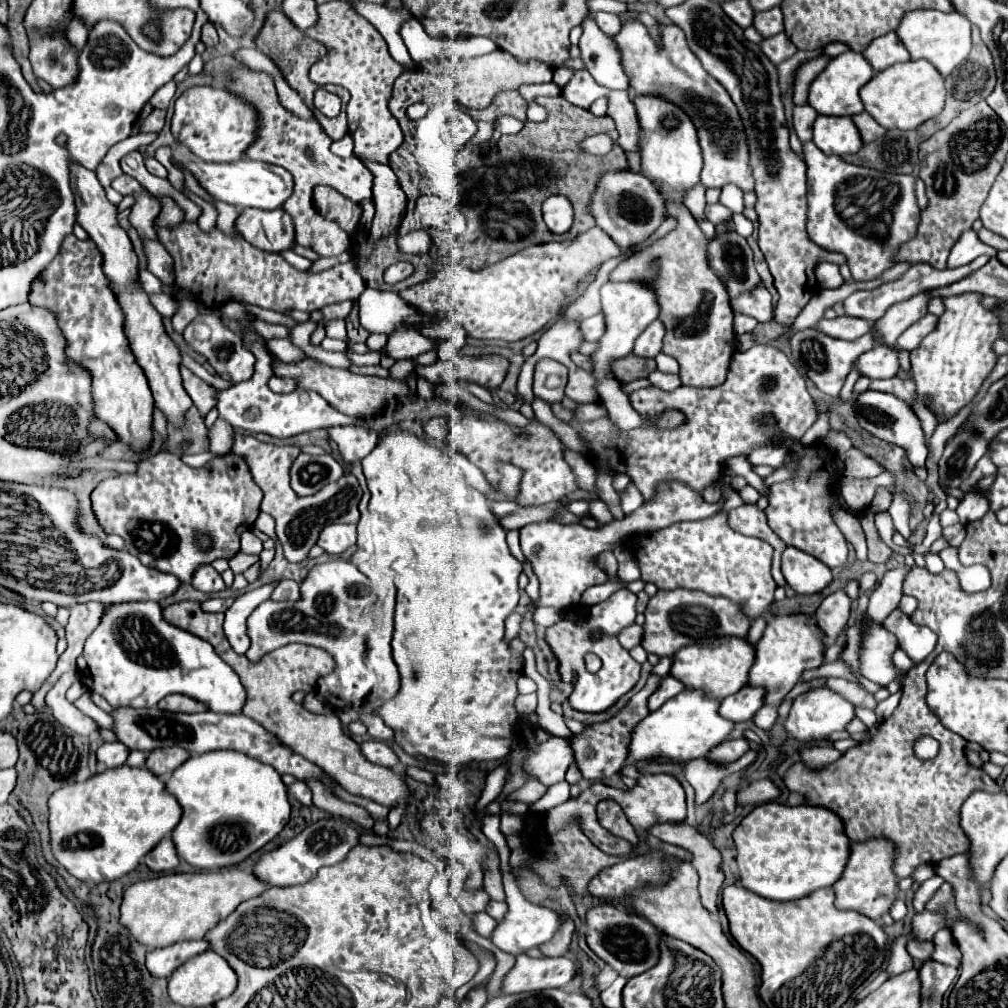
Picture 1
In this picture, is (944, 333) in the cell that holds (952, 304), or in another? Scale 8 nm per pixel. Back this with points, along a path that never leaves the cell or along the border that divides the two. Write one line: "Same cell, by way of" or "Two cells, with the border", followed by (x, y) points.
Same cell, by way of (962, 312)

